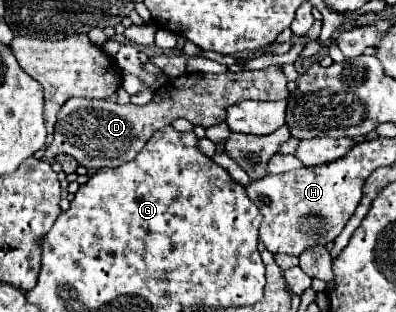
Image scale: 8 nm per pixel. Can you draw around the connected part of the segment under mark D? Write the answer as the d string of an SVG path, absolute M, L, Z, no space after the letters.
M268 66L256 72L224 72L224 74L184 74L180 78L168 80L158 88L152 100L144 106L126 104L120 106L112 100L88 100L70 98L60 114L54 128L54 142L46 148L44 156L54 158L58 154L74 156L88 170L98 170L102 166L116 168L142 150L142 146L152 138L154 132L162 130L176 118L186 118L194 126L214 126L226 120L226 108L242 100L284 100L288 98L286 76L280 66Z

